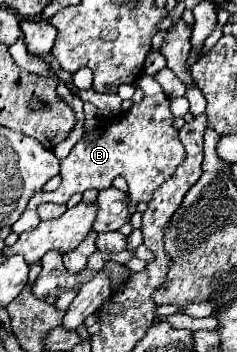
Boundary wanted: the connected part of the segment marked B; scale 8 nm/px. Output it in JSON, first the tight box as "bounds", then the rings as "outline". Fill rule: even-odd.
{"bounds":[29,92,185,214],"outline":[[[159,92],[155,96],[145,96],[139,104],[125,114],[113,116],[107,122],[103,120],[95,130],[87,130],[83,138],[73,146],[67,158],[61,160],[61,186],[55,192],[39,192],[29,202],[29,210],[35,210],[39,204],[55,202],[67,204],[73,194],[83,194],[85,190],[105,190],[113,186],[117,176],[123,176],[128,184],[129,214],[135,214],[135,202],[148,203],[154,191],[173,172],[179,162],[185,158],[185,148],[173,130],[173,114],[169,110],[169,98]],[[105,126],[109,126],[105,130]]]}

